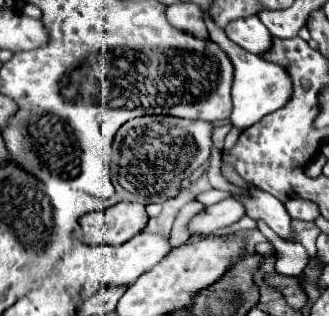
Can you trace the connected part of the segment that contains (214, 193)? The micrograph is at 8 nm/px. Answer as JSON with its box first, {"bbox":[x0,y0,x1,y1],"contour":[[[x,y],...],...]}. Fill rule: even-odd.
{"bbox":[196,189,230,206],"contour":[[[211,189],[198,195],[196,197],[196,201],[200,202],[204,206],[209,206],[230,196],[230,192],[224,190]]]}

